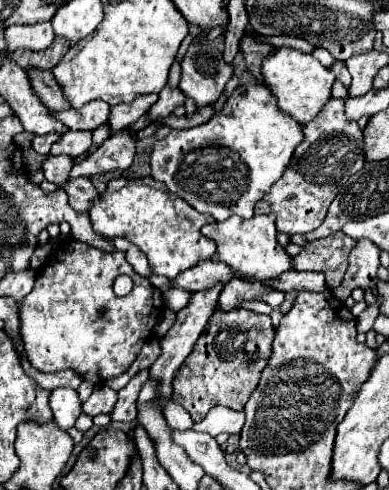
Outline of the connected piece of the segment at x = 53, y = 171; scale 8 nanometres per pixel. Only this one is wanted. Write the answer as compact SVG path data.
M48 155L46 161L42 163L44 177L52 183L58 183L60 187L64 187L64 183L68 181L70 169L72 169L72 159L68 155Z

